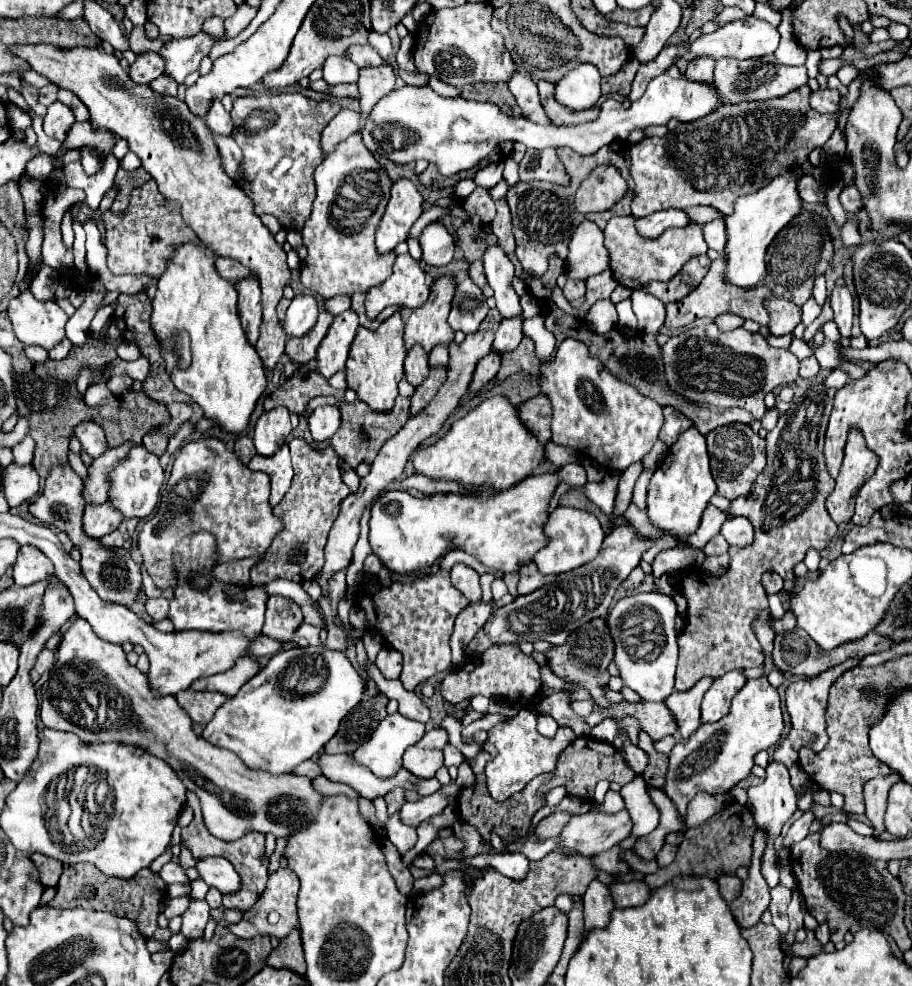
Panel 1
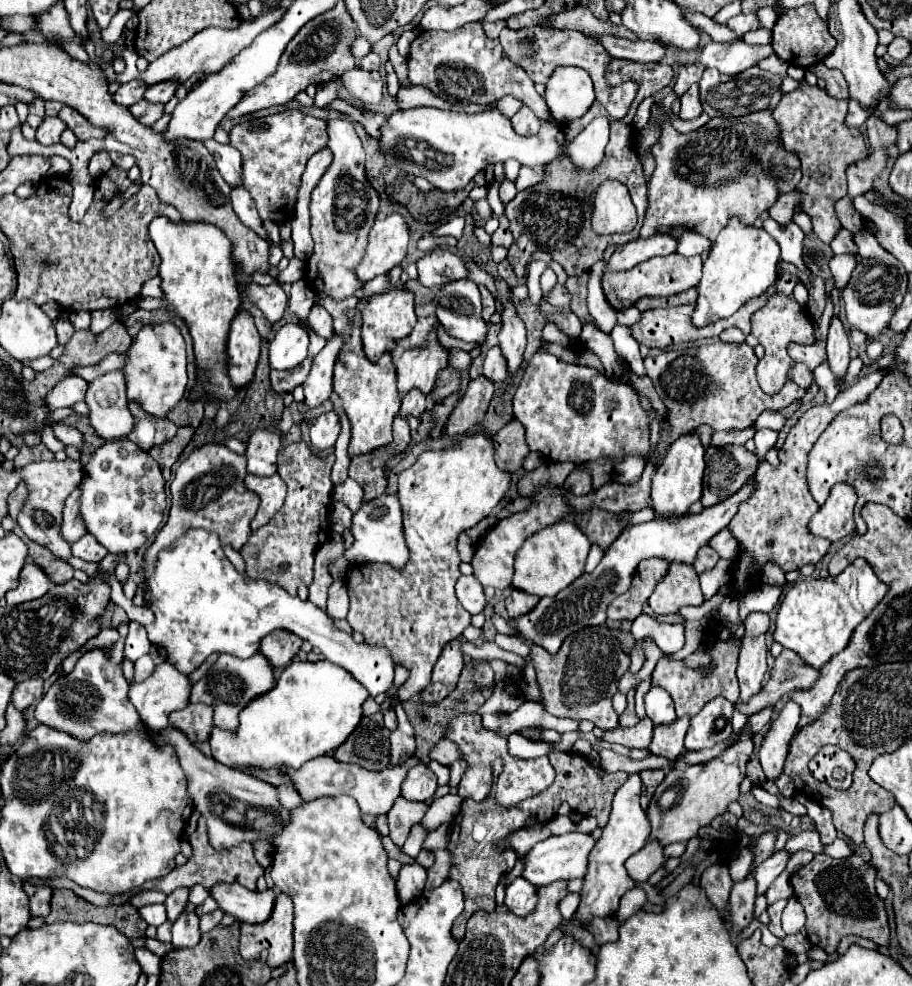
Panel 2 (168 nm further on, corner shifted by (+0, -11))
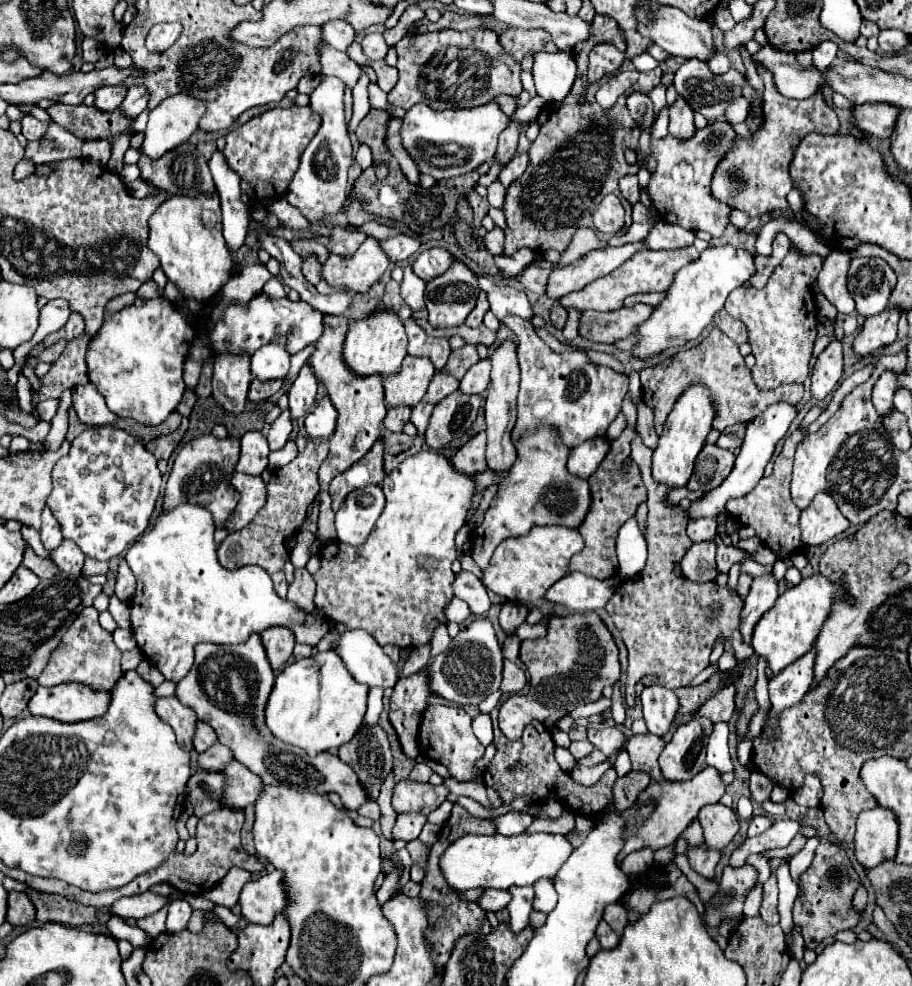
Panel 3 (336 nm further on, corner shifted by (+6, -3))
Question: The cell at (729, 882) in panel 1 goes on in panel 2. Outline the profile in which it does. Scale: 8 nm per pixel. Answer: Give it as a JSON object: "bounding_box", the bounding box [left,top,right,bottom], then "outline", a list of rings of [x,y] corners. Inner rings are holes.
{"bounding_box":[699,863,733,911],"outline":[[[715,863],[715,865],[707,867],[707,869],[701,873],[699,885],[701,885],[701,889],[705,889],[709,901],[713,903],[713,907],[715,907],[717,911],[723,911],[723,907],[725,907],[727,901],[729,901],[731,887],[733,887],[733,881],[731,881],[731,877],[729,877],[727,865],[725,865],[725,863]]]}

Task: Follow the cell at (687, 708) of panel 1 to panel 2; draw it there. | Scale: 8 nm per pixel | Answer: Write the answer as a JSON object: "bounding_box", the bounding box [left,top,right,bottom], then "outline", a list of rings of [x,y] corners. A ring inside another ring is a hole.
{"bounding_box":[647,717,689,761],"outline":[[[689,717],[677,719],[675,723],[669,723],[667,727],[655,727],[653,739],[647,751],[651,755],[661,755],[669,761],[677,761],[677,757],[683,751],[683,735],[687,733],[687,727],[689,727]]]}

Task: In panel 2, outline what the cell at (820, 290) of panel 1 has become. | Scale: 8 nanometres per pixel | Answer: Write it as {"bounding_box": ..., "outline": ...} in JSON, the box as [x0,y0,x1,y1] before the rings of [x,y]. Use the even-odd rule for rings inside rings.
{"bounding_box":[763,217,813,275],"outline":[[[771,217],[763,219],[763,229],[779,243],[781,247],[781,255],[785,255],[785,261],[797,265],[797,269],[807,271],[809,275],[813,275],[807,265],[803,263],[803,231],[791,221],[787,225],[779,225],[775,223]]]}

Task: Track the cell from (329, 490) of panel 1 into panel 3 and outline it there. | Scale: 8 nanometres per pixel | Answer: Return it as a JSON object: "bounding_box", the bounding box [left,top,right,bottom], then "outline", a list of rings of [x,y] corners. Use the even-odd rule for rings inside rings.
{"bounding_box":[217,437,329,597],"outline":[[[297,437],[295,443],[299,449],[299,455],[285,467],[271,473],[271,481],[267,483],[269,497],[267,497],[265,507],[255,515],[255,519],[247,527],[243,527],[241,531],[229,533],[217,549],[219,563],[225,569],[237,569],[243,565],[263,567],[271,575],[271,579],[275,583],[275,591],[281,597],[287,595],[287,581],[285,581],[283,567],[285,567],[285,561],[289,561],[289,551],[287,551],[285,543],[295,533],[301,531],[301,527],[307,519],[307,507],[313,503],[315,495],[319,493],[317,471],[329,453],[327,441],[313,441],[309,437]]]}

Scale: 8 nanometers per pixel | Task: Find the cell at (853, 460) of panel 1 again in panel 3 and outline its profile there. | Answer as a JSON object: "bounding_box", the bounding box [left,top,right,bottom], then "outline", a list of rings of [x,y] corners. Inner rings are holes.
{"bounding_box":[801,495,851,545],"outline":[[[815,495],[813,503],[801,511],[801,537],[805,545],[821,545],[843,533],[851,523],[841,515],[831,495]]]}

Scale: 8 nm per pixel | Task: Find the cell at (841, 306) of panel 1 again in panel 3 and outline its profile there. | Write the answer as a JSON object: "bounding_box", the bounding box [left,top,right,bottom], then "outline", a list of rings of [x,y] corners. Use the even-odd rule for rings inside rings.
{"bounding_box":[811,339,843,401],"outline":[[[831,339],[823,353],[819,353],[817,363],[811,373],[811,395],[815,401],[825,399],[843,375],[843,345],[839,339]]]}

